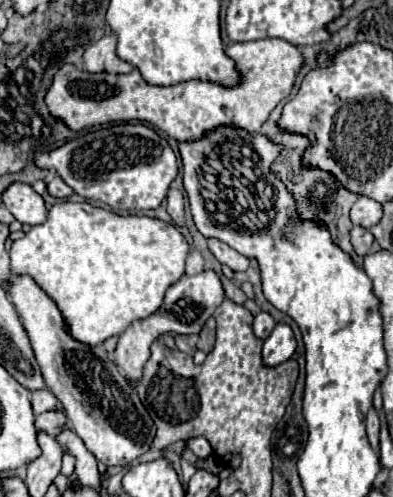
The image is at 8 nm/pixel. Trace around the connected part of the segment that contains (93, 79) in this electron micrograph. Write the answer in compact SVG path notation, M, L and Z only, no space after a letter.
M278 40L234 42L226 46L226 56L236 62L240 82L236 86L222 86L204 80L186 80L174 86L152 86L134 68L128 74L90 74L66 64L56 72L46 104L52 116L60 116L72 130L82 130L94 124L108 122L148 122L178 142L200 140L206 132L218 126L242 128L250 134L258 132L270 110L286 98L292 90L294 78L302 66L302 54L296 46Z

